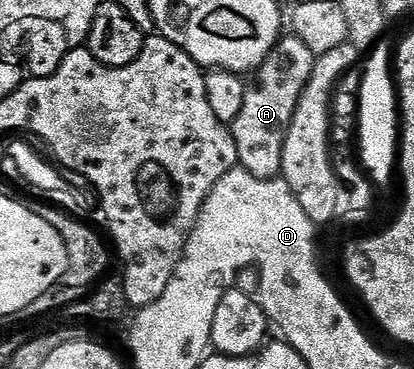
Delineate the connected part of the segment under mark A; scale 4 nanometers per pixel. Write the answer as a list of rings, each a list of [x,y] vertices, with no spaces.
[[[285,34],[246,83],[243,107],[239,118],[235,118],[231,125],[231,131],[238,165],[255,174],[255,178],[276,180],[281,176],[283,142],[287,142],[287,130],[291,130],[291,118],[295,118],[295,106],[299,106],[299,98],[311,78],[311,70],[315,70],[316,61],[317,57],[306,42],[297,35]]]

